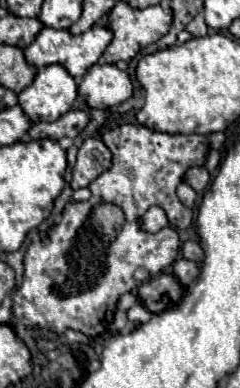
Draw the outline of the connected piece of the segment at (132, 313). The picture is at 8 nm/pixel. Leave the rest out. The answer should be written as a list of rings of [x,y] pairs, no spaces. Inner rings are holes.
[[[135,304],[135,306],[127,312],[127,318],[129,318],[131,322],[135,322],[135,324],[145,324],[145,322],[151,318],[151,314],[149,314],[141,304]]]

